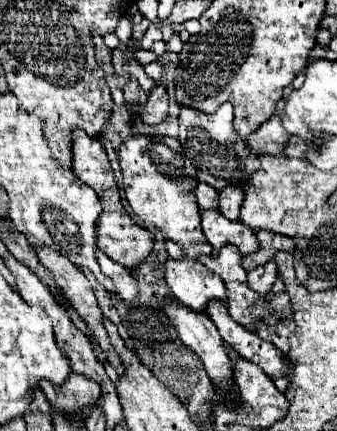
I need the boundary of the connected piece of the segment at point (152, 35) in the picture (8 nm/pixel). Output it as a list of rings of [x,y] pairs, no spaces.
[[[150,26],[150,28],[146,30],[144,38],[142,38],[142,48],[144,48],[144,50],[150,50],[150,48],[152,48],[152,44],[154,44],[156,40],[162,40],[162,32],[160,32],[160,28]]]

